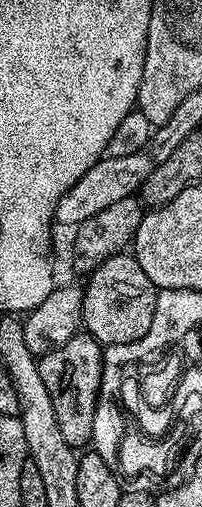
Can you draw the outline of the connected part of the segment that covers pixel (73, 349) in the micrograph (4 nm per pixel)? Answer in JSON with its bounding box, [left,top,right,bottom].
[39,331,104,451]

